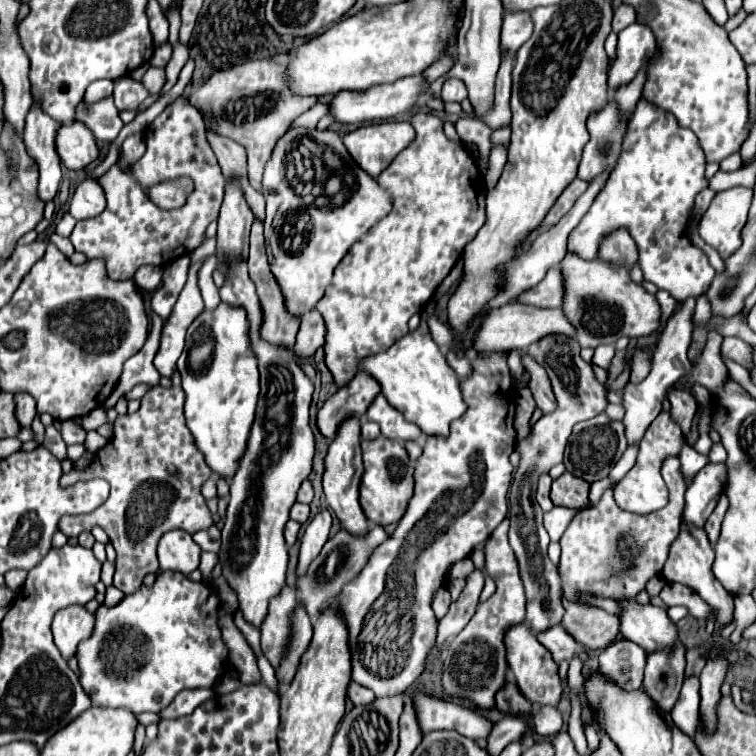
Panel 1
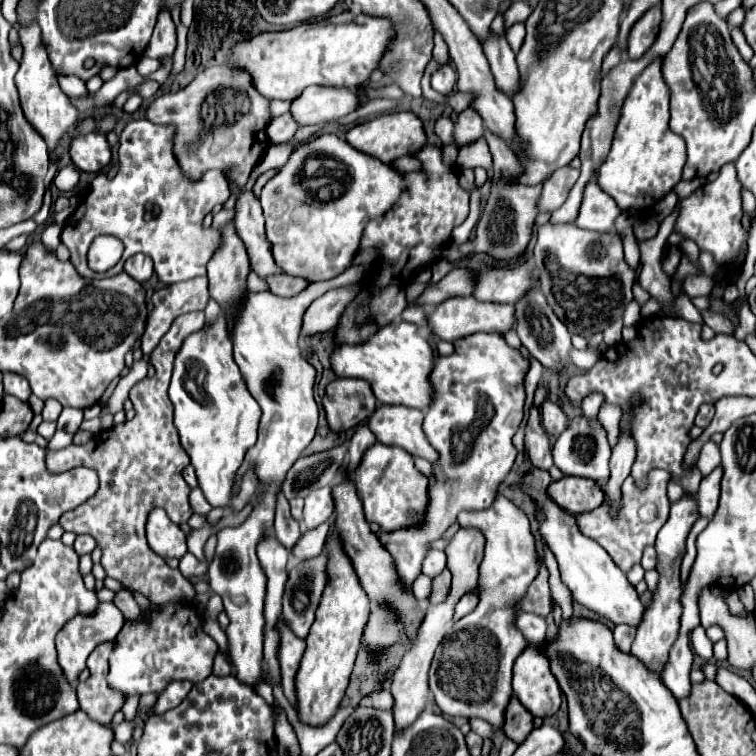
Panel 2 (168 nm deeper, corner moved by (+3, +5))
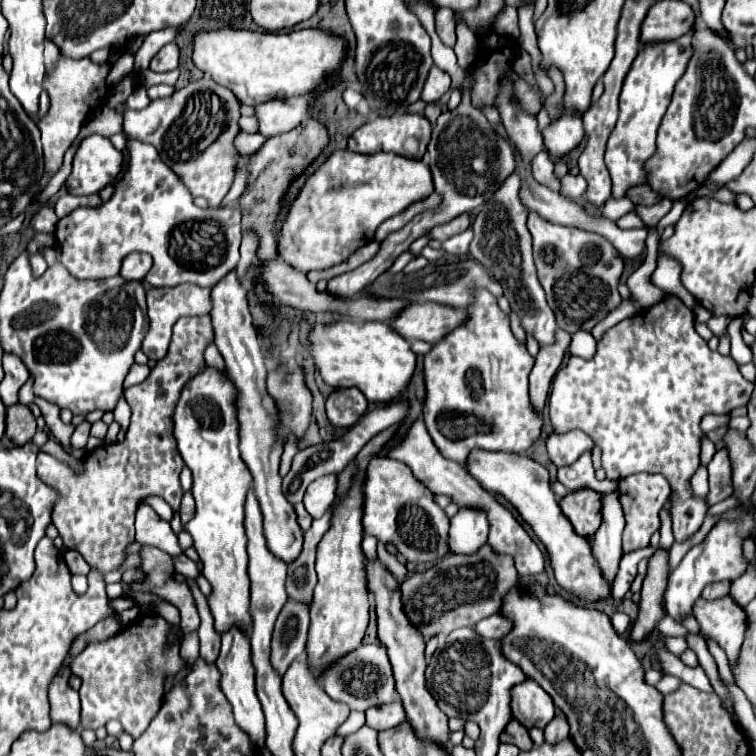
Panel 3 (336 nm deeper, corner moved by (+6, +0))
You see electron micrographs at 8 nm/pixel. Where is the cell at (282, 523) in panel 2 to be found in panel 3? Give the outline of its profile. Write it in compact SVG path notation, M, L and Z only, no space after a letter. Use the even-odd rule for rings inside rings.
M228 272L212 286L212 328L214 328L214 342L224 356L228 376L234 380L238 388L238 420L240 420L240 452L242 460L250 468L254 476L254 494L260 502L264 514L264 534L266 544L274 556L284 562L296 560L302 548L302 530L296 522L296 512L292 504L284 498L280 490L282 478L278 476L278 464L282 448L276 444L276 408L272 408L272 400L264 396L264 376L266 364L260 352L260 344L256 338L256 330L250 316L248 296L242 288L236 272Z

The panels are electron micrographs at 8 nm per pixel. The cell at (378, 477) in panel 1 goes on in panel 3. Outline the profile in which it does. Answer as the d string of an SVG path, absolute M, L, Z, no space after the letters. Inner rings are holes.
M372 456L366 472L364 472L364 532L378 538L380 542L394 542L400 548L400 554L408 562L418 564L434 564L436 560L442 560L448 556L448 516L444 510L434 502L434 494L412 476L412 470L398 460L392 460L388 456Z

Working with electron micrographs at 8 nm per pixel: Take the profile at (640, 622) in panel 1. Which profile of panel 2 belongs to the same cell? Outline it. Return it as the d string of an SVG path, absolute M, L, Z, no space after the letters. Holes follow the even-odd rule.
M531 467L527 471L527 475L519 481L519 489L525 495L529 495L529 499L543 513L543 521L541 521L539 531L541 531L547 547L551 549L551 553L557 559L561 581L569 587L573 599L579 605L589 607L591 611L595 611L597 615L613 621L615 625L619 625L619 623L639 625L645 607L641 605L635 587L627 581L625 573L613 563L609 553L597 541L585 537L579 531L579 527L575 523L575 517L571 513L559 509L559 505L547 495L549 483L551 483L551 475L547 471L539 471L539 467ZM605 591L609 591L609 593L605 595Z

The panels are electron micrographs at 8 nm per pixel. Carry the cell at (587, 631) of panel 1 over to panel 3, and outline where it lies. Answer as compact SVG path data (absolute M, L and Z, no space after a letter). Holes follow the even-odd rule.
M486 544L476 556L448 556L428 570L412 574L402 584L402 600L412 624L416 624L424 638L430 638L434 634L446 636L446 632L460 626L472 626L486 616L500 614L504 598L512 590L520 590L512 560L508 556L496 556Z

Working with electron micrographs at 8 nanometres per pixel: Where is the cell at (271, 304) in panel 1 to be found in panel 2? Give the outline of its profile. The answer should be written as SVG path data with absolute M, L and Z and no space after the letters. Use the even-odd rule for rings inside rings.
M273 275L271 279L267 277L265 281L269 283L271 293L275 293L279 297L293 297L309 285L307 279L297 279L297 277L291 277L291 275Z

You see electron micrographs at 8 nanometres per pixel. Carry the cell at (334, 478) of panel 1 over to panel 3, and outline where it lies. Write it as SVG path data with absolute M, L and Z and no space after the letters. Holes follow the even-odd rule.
M380 558L366 560L366 574L368 574L368 592L372 594L374 604L376 604L378 638L388 650L388 656L390 656L390 662L392 662L392 668L394 668L396 690L402 698L406 716L408 716L410 724L416 726L416 734L420 734L420 738L432 738L432 740L446 746L448 732L450 732L448 730L448 716L444 716L444 712L438 708L432 694L426 690L426 678L424 678L424 670L426 670L424 648L426 648L426 642L424 642L424 636L420 634L420 630L410 622L410 618L404 612L398 580L382 564Z

